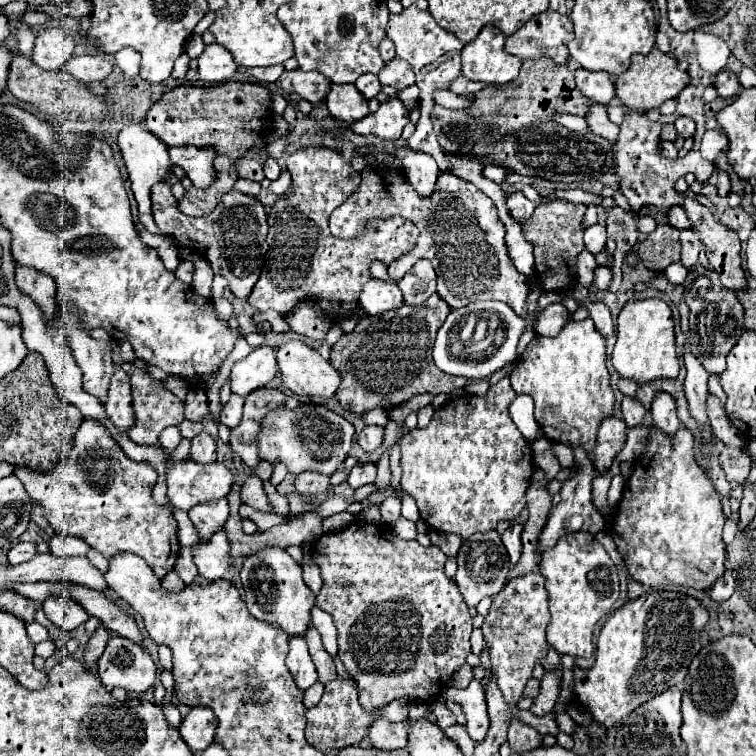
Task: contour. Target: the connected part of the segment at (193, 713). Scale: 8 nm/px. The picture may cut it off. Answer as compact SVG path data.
M197 706L191 708L189 714L183 718L179 732L193 752L203 752L207 746L213 744L215 728L217 728L215 712L207 706Z

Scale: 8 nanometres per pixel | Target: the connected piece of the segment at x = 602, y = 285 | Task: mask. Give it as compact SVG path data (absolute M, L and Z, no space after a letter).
M599 266L595 270L595 286L597 286L597 290L603 290L605 292L609 288L609 284L611 284L611 278L613 278L613 272L609 268Z

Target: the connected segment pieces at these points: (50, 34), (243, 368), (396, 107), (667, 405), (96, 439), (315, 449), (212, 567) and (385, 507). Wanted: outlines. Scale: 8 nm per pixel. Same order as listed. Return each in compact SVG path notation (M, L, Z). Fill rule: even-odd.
M44 29L35 37L33 62L47 72L59 72L73 56L74 48L74 38L63 29Z
M271 346L255 348L247 358L239 360L231 368L231 390L239 396L247 396L257 388L267 386L279 372L275 350Z
M393 96L391 100L381 104L381 108L375 114L369 114L367 118L351 124L349 128L361 136L373 134L381 140L395 142L401 138L401 132L407 122L409 122L409 110L403 106L403 102L397 96Z
M665 392L655 394L653 406L651 406L651 418L653 418L653 426L667 436L675 436L675 432L681 426L675 412L675 400L671 400L671 396L667 396Z
M83 418L73 436L73 448L59 458L55 470L45 472L15 466L13 474L25 484L33 502L43 508L43 516L57 534L77 536L105 558L113 558L121 552L137 554L151 566L157 578L173 570L179 556L177 522L173 514L155 504L151 496L157 472L149 464L127 458L99 420Z
M301 406L297 410L283 408L263 420L263 432L259 434L259 452L261 458L269 464L277 464L277 460L285 462L293 476L303 470L315 470L331 476L349 456L353 436L355 426L343 416L327 410L325 406Z
M225 532L211 536L209 544L197 544L191 548L193 562L199 570L199 576L205 580L219 580L229 568L229 540Z
M387 496L381 504L379 504L379 510L381 510L381 518L391 524L395 522L397 518L401 518L401 500L397 496Z

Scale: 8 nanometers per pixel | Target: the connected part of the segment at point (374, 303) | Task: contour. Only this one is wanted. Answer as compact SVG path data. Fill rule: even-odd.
M371 280L363 286L361 304L367 314L377 316L389 310L397 310L403 306L403 294L397 284L389 284L387 280Z

